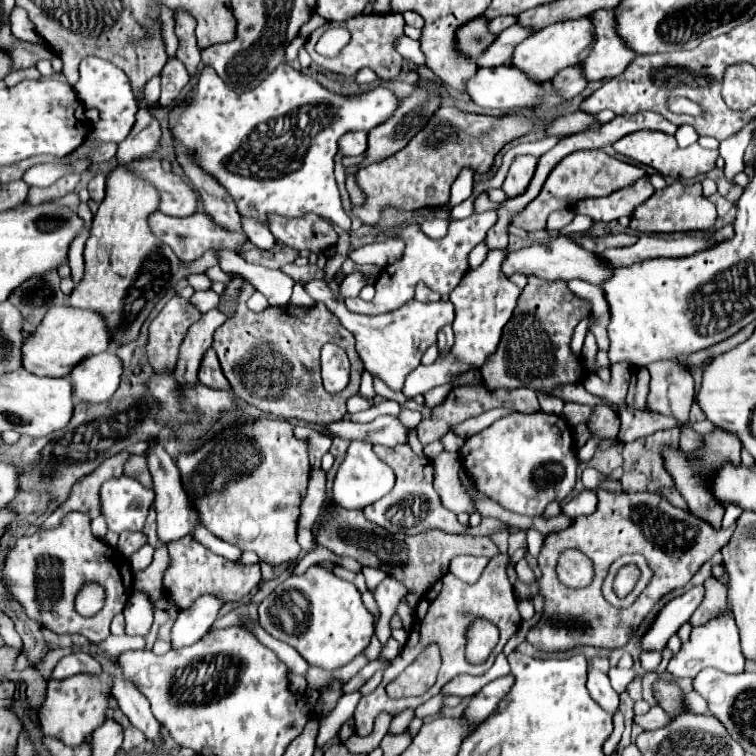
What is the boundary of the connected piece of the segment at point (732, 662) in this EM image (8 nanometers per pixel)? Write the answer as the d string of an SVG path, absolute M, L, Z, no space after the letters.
M729 607L719 611L719 615L713 617L709 623L705 623L703 627L693 627L689 643L681 645L681 651L677 653L677 657L669 661L669 675L675 679L679 677L693 679L697 671L705 667L715 667L723 673L743 673L745 671L745 657L739 647L739 631L737 631L735 619L731 617Z

